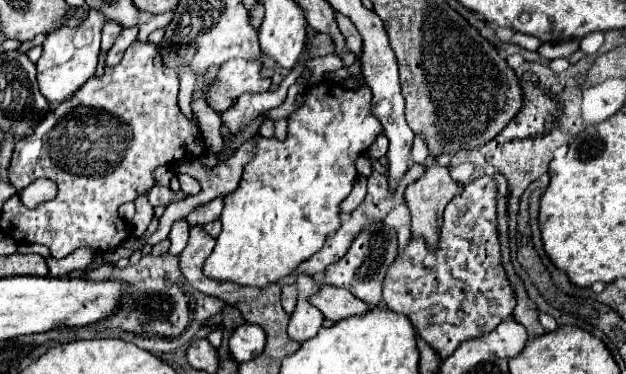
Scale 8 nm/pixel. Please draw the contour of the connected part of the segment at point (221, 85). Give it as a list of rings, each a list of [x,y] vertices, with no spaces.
[[[234,58],[220,66],[214,86],[208,90],[208,104],[216,112],[228,110],[244,92],[266,92],[270,78],[260,76],[260,62]]]

